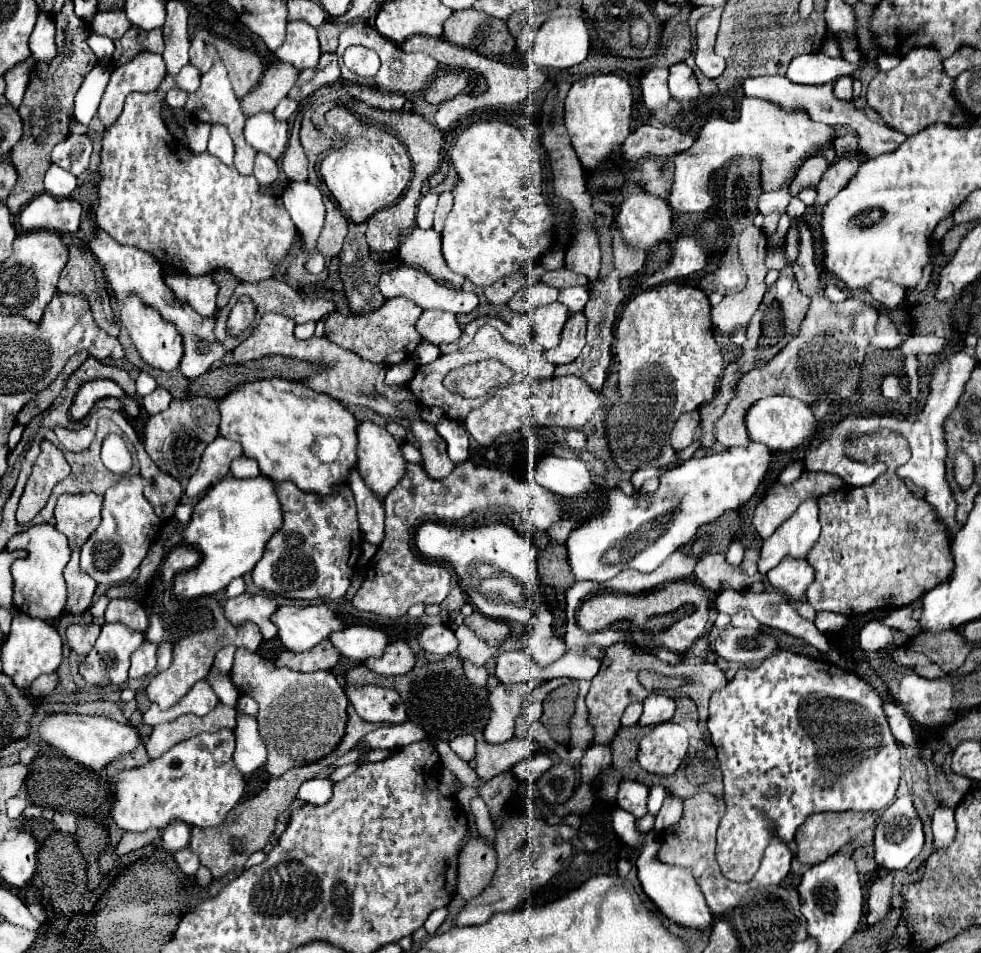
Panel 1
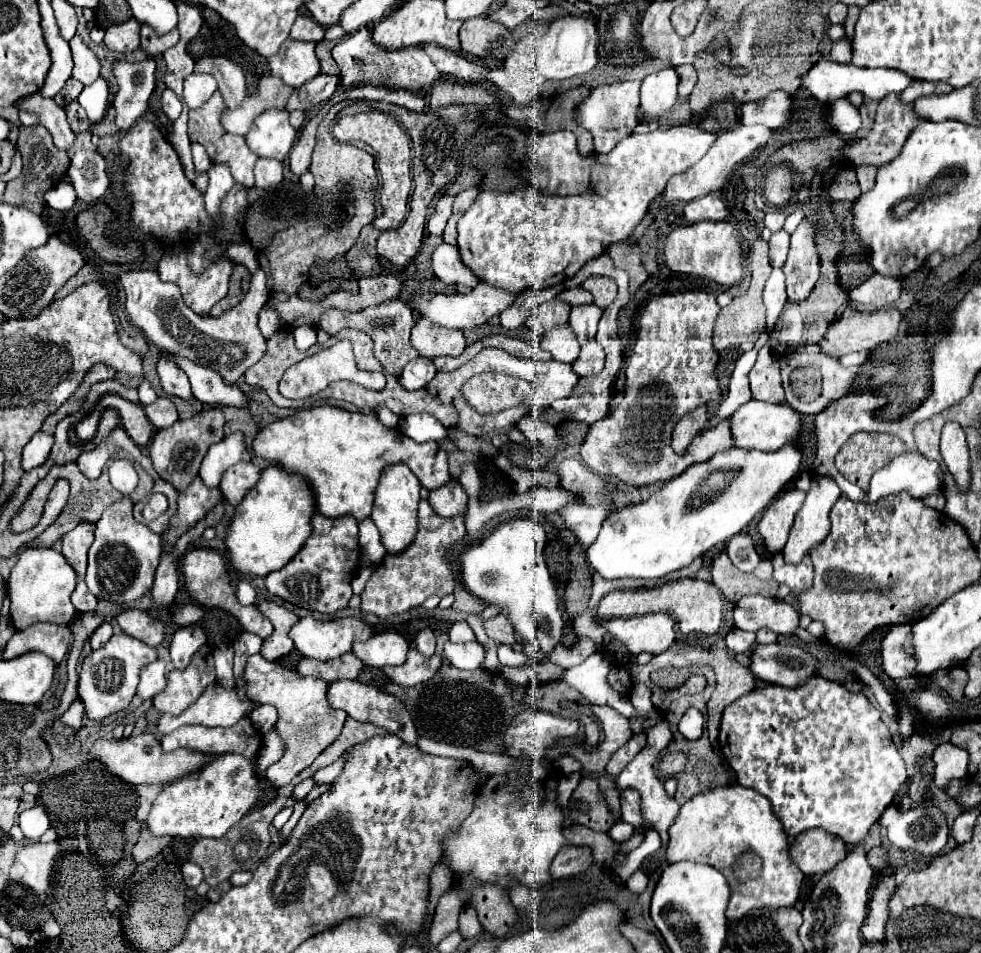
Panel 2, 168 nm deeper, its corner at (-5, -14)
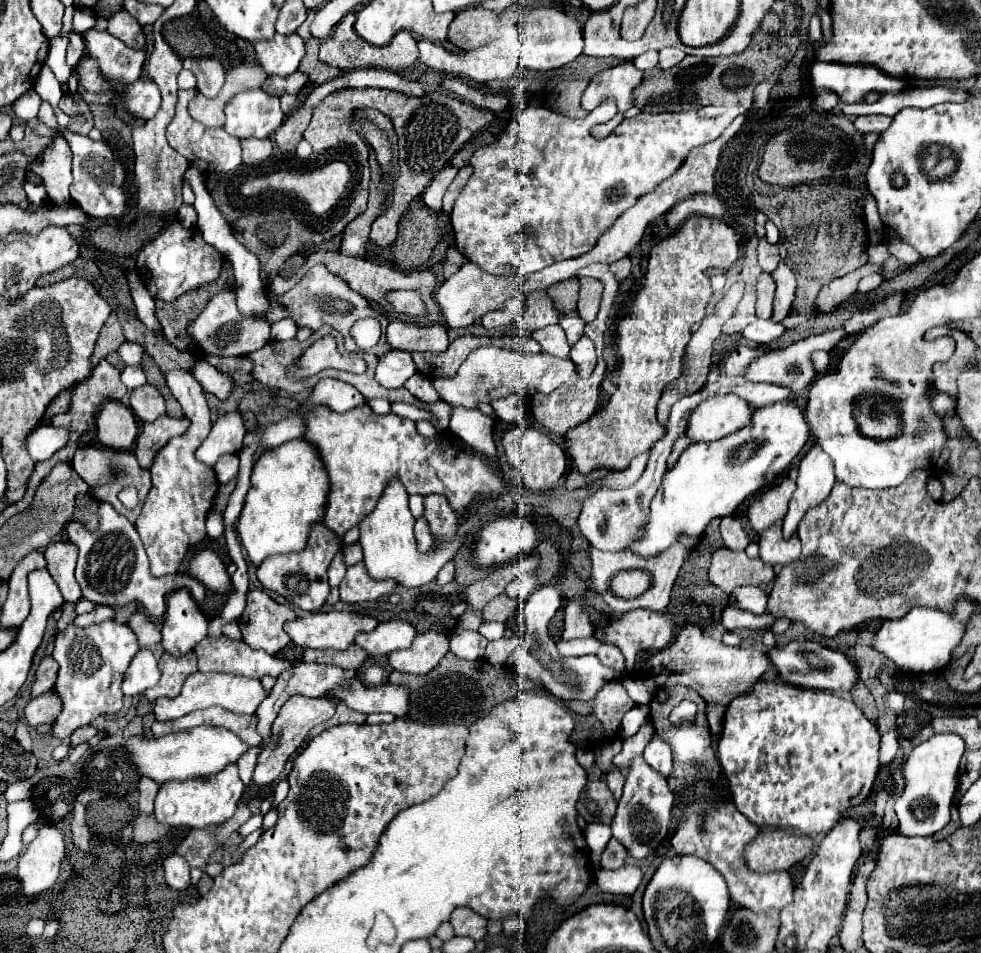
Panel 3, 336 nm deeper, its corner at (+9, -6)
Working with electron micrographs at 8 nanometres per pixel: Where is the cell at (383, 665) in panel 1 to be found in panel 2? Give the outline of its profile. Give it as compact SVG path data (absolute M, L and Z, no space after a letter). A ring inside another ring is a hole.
M415 647L409 651L407 661L399 667L385 667L385 675L403 687L413 687L419 685L427 679L431 679L431 675L435 675L435 671L441 667L443 657L433 653L431 657L425 657L423 653L419 653Z

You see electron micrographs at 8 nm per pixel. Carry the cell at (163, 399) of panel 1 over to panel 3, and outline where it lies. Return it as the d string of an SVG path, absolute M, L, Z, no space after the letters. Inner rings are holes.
M143 385L131 391L131 409L141 421L155 421L165 415L165 401L153 385Z

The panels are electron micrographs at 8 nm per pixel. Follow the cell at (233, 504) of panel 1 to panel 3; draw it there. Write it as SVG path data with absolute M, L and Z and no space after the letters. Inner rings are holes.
M295 439L295 441L289 441L281 447L267 449L253 465L251 489L245 495L245 503L243 503L241 515L239 515L237 525L235 525L235 531L241 539L241 545L249 553L249 561L253 565L259 565L261 561L265 561L271 555L291 553L291 551L299 551L301 547L305 547L311 523L323 521L327 491L329 491L329 481L327 481L323 463L321 463L317 451L309 443L305 443L305 439Z

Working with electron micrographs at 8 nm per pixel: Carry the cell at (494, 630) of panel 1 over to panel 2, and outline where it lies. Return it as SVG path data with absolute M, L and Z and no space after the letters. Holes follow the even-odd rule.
M497 615L489 621L485 621L485 629L487 629L487 635L489 639L493 639L497 645L501 643L515 643L515 631L513 631L513 625L509 623L507 615Z

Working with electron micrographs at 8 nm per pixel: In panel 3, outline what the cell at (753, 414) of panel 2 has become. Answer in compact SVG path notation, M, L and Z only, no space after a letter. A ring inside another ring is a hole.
M733 393L717 395L703 401L691 413L687 423L687 435L693 443L713 439L717 441L731 435L733 431L753 425L753 413L755 407L743 397L737 397Z

